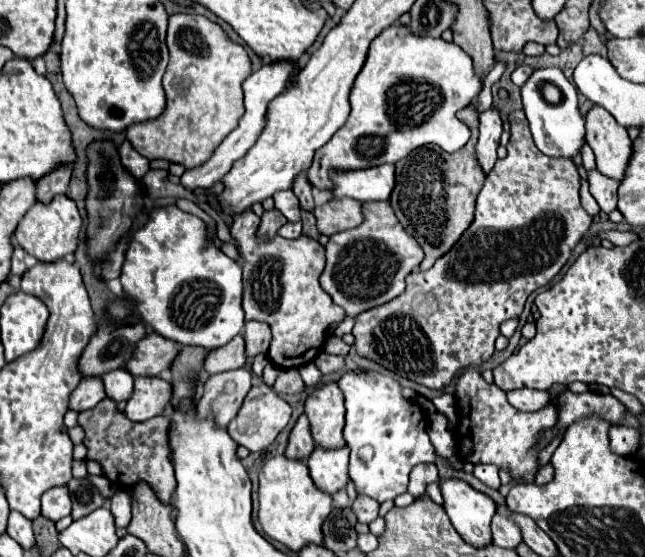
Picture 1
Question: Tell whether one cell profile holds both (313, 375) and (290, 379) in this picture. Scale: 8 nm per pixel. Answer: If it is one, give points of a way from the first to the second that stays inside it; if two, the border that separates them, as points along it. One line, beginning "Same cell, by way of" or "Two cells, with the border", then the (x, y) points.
Two cells, with the border (299, 369), (299, 372), (301, 373), (301, 378), (303, 379), (303, 382), (305, 383), (307, 389)

